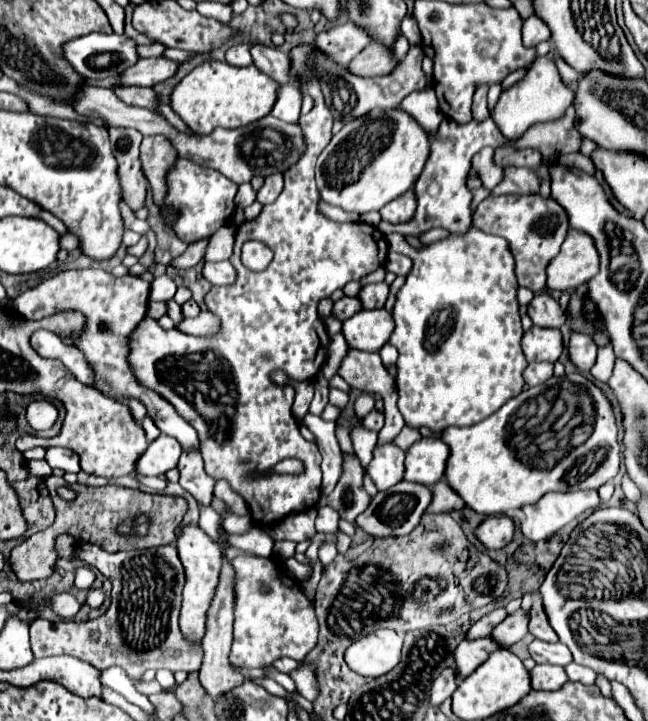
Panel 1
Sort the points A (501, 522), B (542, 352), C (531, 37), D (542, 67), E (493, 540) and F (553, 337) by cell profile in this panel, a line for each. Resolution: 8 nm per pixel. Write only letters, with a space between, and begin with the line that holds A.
A E
B F
C
D

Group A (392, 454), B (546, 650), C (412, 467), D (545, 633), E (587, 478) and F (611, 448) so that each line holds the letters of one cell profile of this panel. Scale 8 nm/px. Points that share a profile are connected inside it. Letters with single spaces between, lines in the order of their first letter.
A
B
C
D
E F

